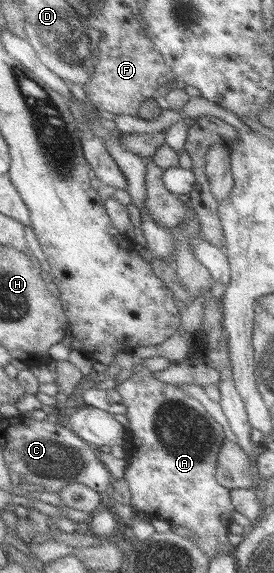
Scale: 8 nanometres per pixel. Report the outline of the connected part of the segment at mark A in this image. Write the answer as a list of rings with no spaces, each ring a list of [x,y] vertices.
[[[135,360],[134,362],[135,368],[130,377],[124,377],[122,382],[116,383],[115,389],[119,396],[122,398],[122,403],[125,405],[124,416],[127,419],[127,427],[126,435],[124,436],[124,443],[122,444],[122,448],[124,450],[124,459],[126,459],[126,466],[123,471],[123,480],[127,483],[129,493],[130,493],[130,504],[131,508],[135,512],[141,512],[145,517],[148,518],[159,518],[161,520],[165,520],[171,528],[186,528],[193,532],[193,536],[187,538],[193,546],[197,550],[201,550],[205,556],[211,557],[215,556],[215,554],[221,554],[221,552],[227,552],[227,554],[232,554],[234,552],[234,548],[228,543],[228,526],[231,524],[232,520],[230,518],[230,514],[234,510],[229,500],[229,491],[227,488],[223,488],[214,477],[214,468],[216,465],[216,454],[218,453],[220,444],[225,440],[223,433],[221,431],[221,427],[218,423],[216,423],[203,409],[199,401],[196,401],[192,397],[189,397],[184,391],[180,389],[179,386],[173,386],[165,384],[164,382],[159,382],[159,380],[155,380],[152,377],[152,372],[148,371],[142,364],[140,364],[139,360]]]

